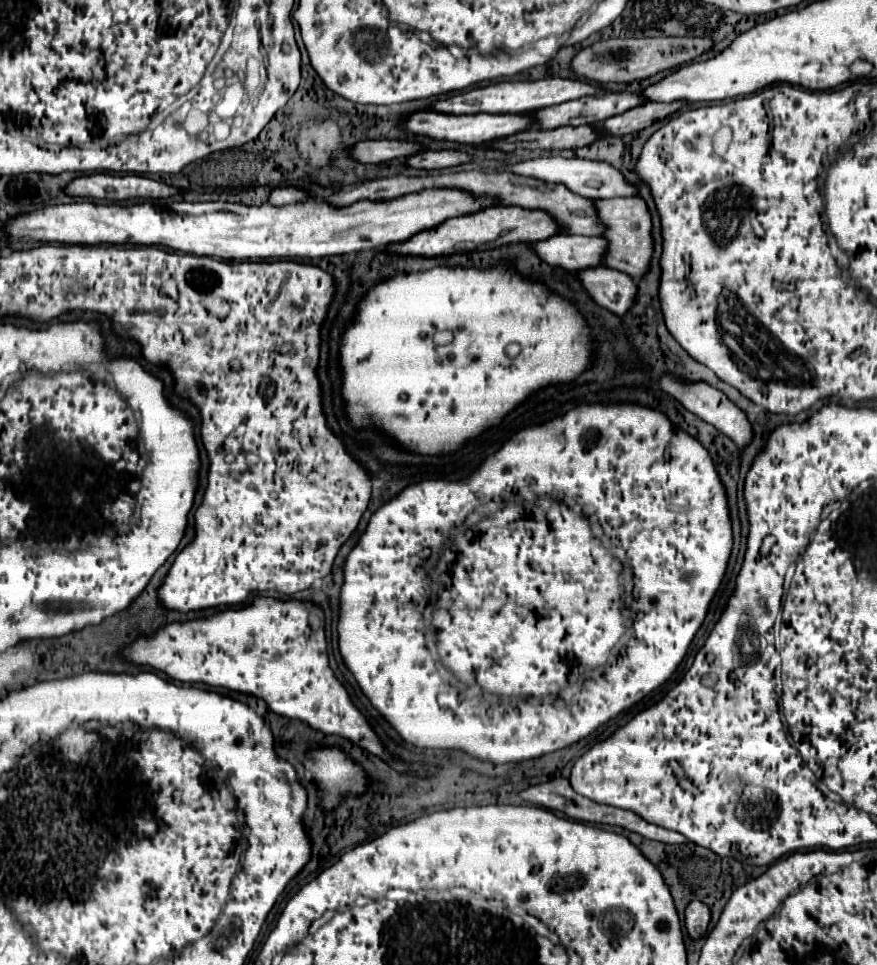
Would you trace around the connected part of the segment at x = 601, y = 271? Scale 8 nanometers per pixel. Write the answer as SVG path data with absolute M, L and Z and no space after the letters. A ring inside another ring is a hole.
M589 268L581 270L579 278L591 298L613 314L623 316L635 304L637 282L625 272L613 268Z

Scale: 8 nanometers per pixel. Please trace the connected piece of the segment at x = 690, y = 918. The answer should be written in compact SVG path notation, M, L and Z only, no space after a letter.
M695 900L687 906L685 910L685 926L687 926L687 932L693 940L701 938L705 932L707 932L707 926L709 926L709 920L711 920L711 910L707 904Z

